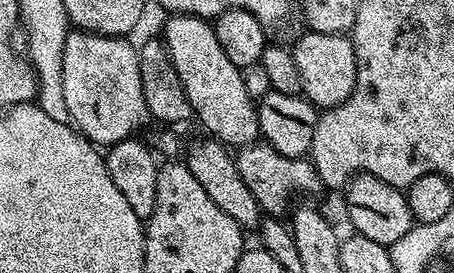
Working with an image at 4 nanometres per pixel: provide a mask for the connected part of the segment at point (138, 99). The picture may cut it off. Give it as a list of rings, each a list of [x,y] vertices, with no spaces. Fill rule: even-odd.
[[[82,30],[68,31],[65,38],[65,50],[63,51],[63,81],[61,87],[65,89],[65,106],[69,109],[71,115],[70,123],[74,125],[81,135],[87,137],[92,144],[96,146],[110,146],[121,142],[122,140],[132,139],[135,132],[143,123],[148,123],[147,107],[145,106],[145,90],[141,90],[141,66],[139,65],[139,53],[136,45],[130,44],[130,39],[120,38],[118,36],[99,36],[95,32],[84,32]]]

